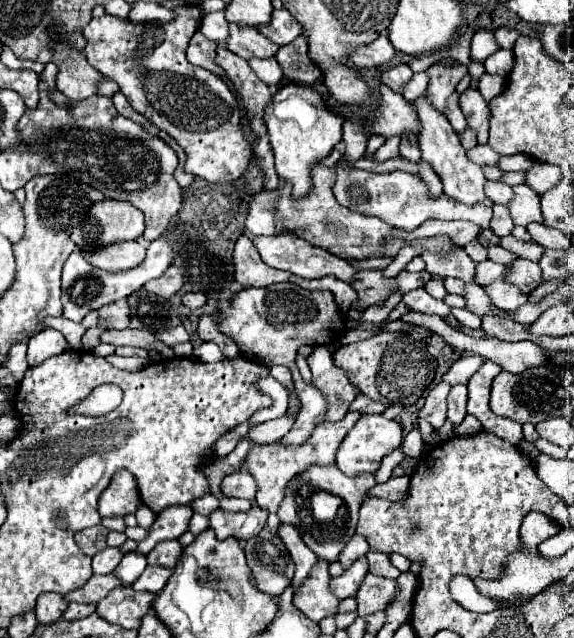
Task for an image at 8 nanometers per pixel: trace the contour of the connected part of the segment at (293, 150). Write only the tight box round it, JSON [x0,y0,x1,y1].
[265,85,345,197]

